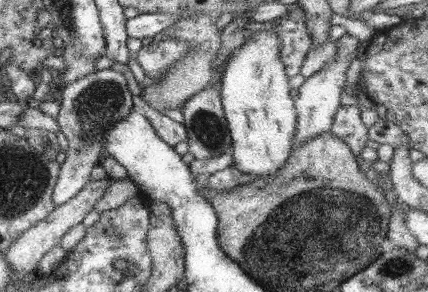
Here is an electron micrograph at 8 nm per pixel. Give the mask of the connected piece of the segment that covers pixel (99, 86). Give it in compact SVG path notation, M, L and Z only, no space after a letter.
M109 68L95 71L65 86L59 105L61 111L57 115L57 124L67 137L69 147L65 151L65 161L60 164L60 172L52 193L53 205L58 207L70 201L86 183L90 182L93 167L100 165L105 156L103 149L105 132L113 124L117 124L117 121L123 120L125 115L131 112L134 103L124 75Z

